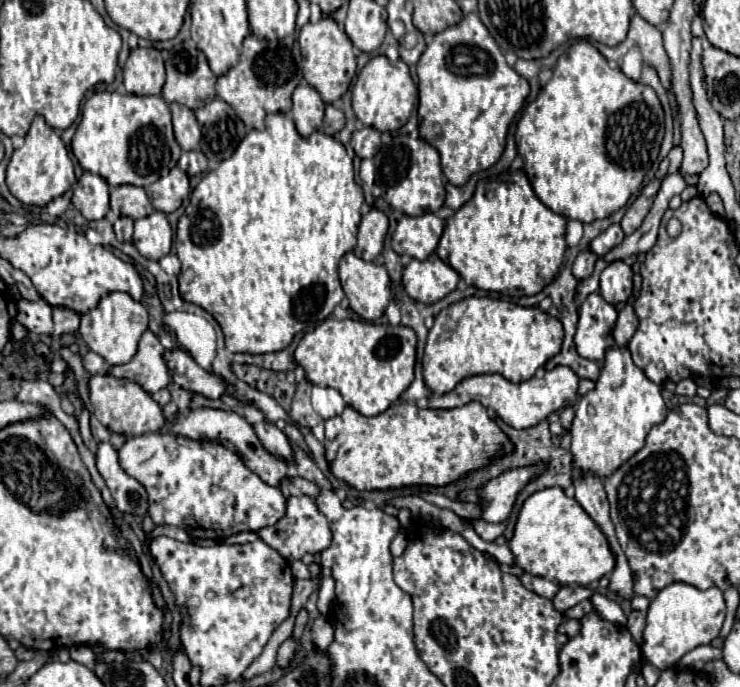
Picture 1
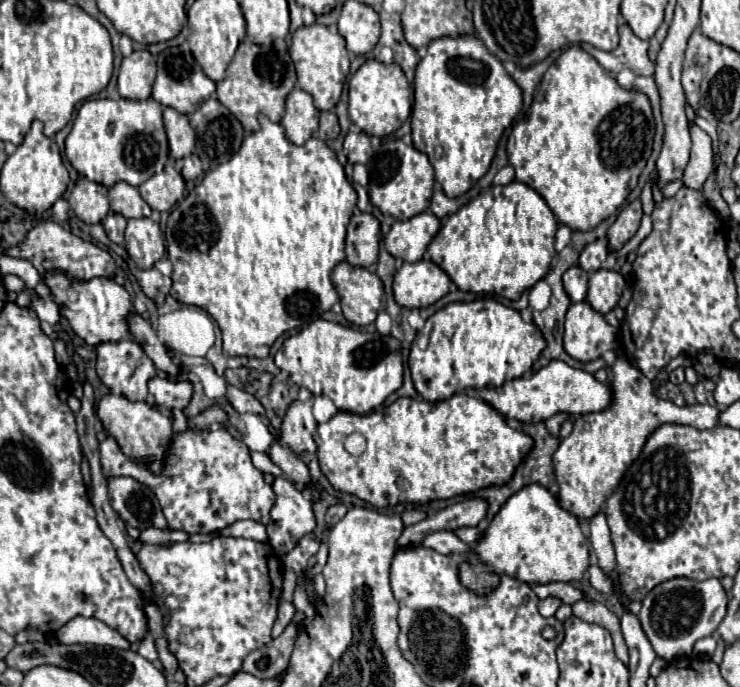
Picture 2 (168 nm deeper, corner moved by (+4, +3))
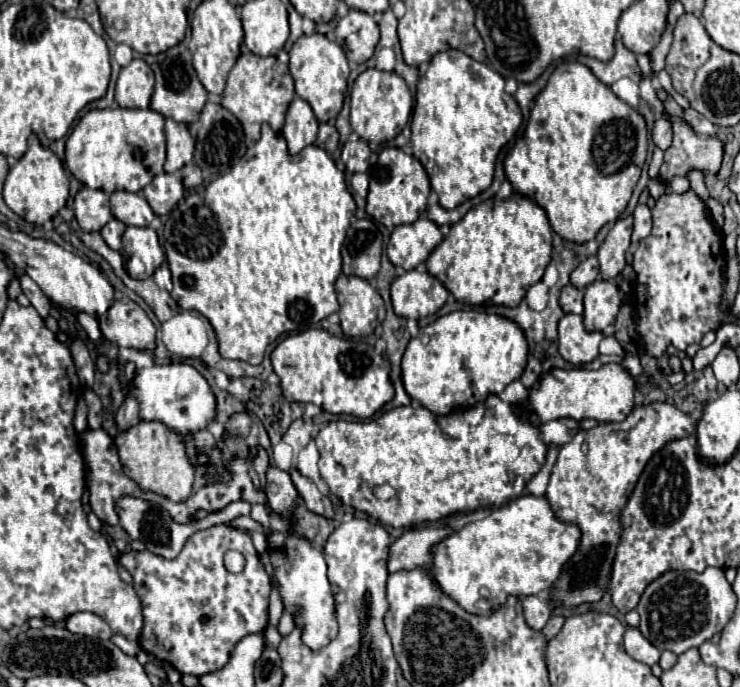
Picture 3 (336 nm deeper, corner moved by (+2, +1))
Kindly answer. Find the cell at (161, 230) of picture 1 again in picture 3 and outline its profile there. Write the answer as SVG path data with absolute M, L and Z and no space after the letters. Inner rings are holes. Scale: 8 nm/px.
M128 227L122 235L124 267L132 279L148 279L162 265L164 251L150 227Z

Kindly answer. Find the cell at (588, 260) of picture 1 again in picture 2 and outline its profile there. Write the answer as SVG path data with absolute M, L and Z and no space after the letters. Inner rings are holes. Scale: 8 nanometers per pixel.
M578 265L570 267L562 275L562 281L564 281L564 289L566 289L566 293L568 293L568 297L572 301L582 301L586 297L586 291L588 291L588 273L584 273L582 267L578 267Z

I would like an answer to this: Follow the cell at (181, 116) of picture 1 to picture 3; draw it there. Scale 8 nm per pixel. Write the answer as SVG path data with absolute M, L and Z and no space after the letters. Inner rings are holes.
M166 119L166 163L164 171L174 173L180 167L192 163L194 153L194 139L188 133L188 127L184 123L174 123L172 119Z

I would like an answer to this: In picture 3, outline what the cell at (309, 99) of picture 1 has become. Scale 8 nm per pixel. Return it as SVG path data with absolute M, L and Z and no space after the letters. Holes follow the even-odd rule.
M294 97L286 113L286 123L282 127L282 137L288 143L290 155L296 155L304 147L312 145L316 141L316 133L318 133L318 121L314 119L310 105L304 99Z

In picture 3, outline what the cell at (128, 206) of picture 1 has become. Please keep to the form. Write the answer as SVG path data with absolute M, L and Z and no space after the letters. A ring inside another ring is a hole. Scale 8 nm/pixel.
M114 191L110 197L110 205L112 205L114 217L118 221L122 221L124 225L146 227L154 219L154 213L152 213L148 201L138 193Z

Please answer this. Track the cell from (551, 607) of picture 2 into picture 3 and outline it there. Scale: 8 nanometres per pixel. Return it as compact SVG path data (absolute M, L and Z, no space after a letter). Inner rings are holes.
M524 597L522 609L524 609L526 623L536 631L540 631L552 615L552 605L546 603L546 599L542 597Z

